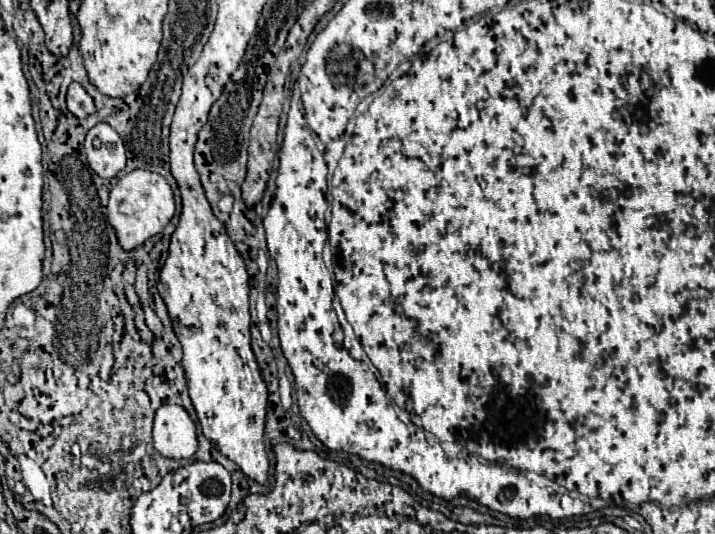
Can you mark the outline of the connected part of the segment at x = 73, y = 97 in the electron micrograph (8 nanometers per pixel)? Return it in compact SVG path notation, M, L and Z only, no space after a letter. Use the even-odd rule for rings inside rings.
M73 82L67 92L67 108L77 118L87 118L89 114L95 112L95 102L79 82Z

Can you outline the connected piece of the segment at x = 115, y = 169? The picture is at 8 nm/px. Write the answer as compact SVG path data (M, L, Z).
M95 124L85 136L89 168L101 178L113 178L125 168L125 146L121 136L107 124Z

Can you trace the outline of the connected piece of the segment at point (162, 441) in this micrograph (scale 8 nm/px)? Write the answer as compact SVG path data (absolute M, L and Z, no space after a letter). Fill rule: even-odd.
M165 404L155 412L153 446L165 458L189 460L197 452L197 428L185 408Z

